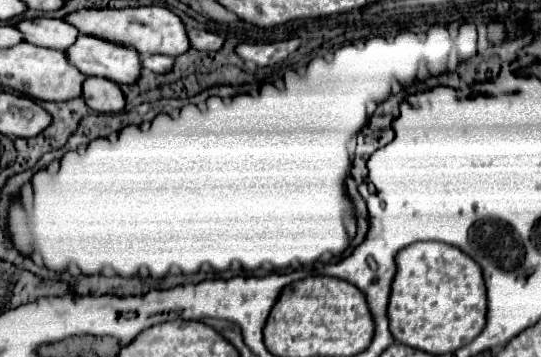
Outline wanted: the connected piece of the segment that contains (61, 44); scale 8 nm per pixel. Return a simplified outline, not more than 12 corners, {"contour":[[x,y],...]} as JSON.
{"contour":[[25,19],[25,41],[69,49],[79,29],[65,19]]}

